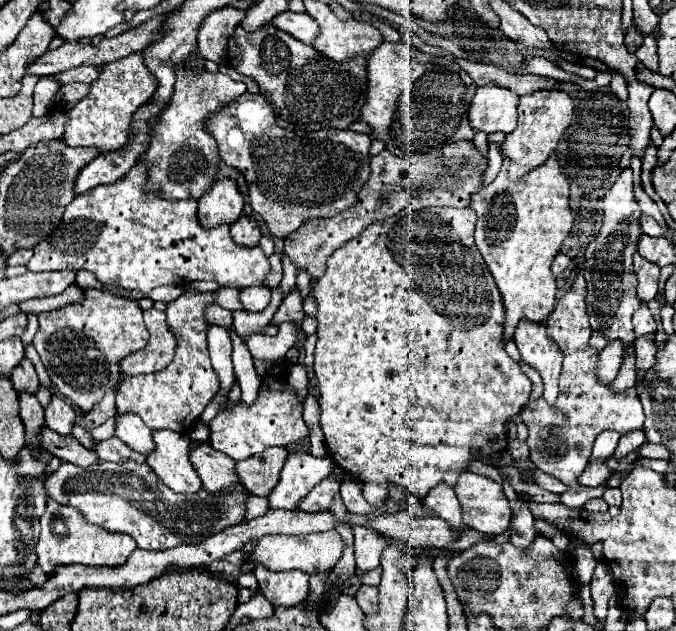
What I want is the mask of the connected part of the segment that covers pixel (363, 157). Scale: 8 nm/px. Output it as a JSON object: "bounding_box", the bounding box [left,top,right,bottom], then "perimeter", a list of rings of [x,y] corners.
{"bounding_box":[204,93,370,237],"perimeter":[[[244,93],[240,99],[234,99],[232,105],[222,105],[204,121],[204,129],[216,139],[220,159],[244,173],[250,187],[250,205],[262,215],[274,237],[288,237],[306,219],[332,217],[346,211],[356,203],[356,195],[370,179],[370,135],[350,129],[322,129],[314,133],[282,129],[274,117],[272,103],[260,93]]]}

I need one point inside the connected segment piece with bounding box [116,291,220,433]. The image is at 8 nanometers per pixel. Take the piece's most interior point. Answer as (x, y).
(174, 398)

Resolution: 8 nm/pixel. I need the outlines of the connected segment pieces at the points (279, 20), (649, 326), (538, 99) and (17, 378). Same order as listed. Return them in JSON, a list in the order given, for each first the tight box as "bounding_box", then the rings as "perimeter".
[{"bounding_box":[272,11,320,43],"perimeter":[[[284,11],[280,15],[276,15],[272,19],[272,23],[276,27],[280,27],[282,31],[290,33],[292,37],[296,37],[302,43],[312,43],[312,39],[316,39],[316,31],[320,31],[320,27],[316,27],[316,21],[312,17],[308,17],[308,13],[294,13],[294,11]]]},{"bounding_box":[632,303,656,337],"perimeter":[[[642,303],[638,307],[638,311],[632,317],[632,321],[634,321],[634,333],[636,333],[636,337],[642,337],[642,335],[654,337],[654,333],[656,333],[656,321],[654,321],[650,309],[648,309],[648,303]]]},{"bounding_box":[500,91,574,179],"perimeter":[[[538,91],[522,95],[518,103],[518,127],[510,135],[506,135],[504,143],[500,145],[502,155],[508,155],[512,159],[512,165],[508,169],[510,179],[518,179],[532,167],[542,165],[556,149],[564,131],[570,127],[572,117],[574,117],[574,101],[564,91]]]},{"bounding_box":[10,357,38,393],"perimeter":[[[24,357],[24,363],[20,363],[20,367],[16,367],[16,371],[12,371],[10,379],[12,379],[16,391],[36,393],[36,389],[38,389],[38,375],[36,375],[36,369],[28,357]]]}]

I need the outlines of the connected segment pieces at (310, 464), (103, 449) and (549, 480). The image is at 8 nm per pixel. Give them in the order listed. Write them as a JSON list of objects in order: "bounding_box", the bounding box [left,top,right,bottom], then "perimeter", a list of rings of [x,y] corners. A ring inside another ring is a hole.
[{"bounding_box":[270,451,334,509],"perimeter":[[[290,451],[286,465],[280,473],[280,483],[272,489],[270,493],[270,509],[298,509],[300,499],[304,499],[312,487],[316,487],[322,479],[326,479],[330,475],[330,471],[334,469],[334,463],[330,461],[330,457],[312,457],[310,453],[302,453],[302,451]]]},{"bounding_box":[92,437,146,463],"perimeter":[[[114,437],[114,441],[94,441],[92,451],[102,459],[102,461],[122,461],[122,459],[134,459],[136,463],[146,463],[146,457],[140,455],[138,451],[132,451],[128,445],[120,443],[120,439]]]},{"bounding_box":[534,467,568,493],"perimeter":[[[534,467],[534,479],[538,481],[538,485],[540,485],[542,489],[548,489],[548,491],[554,491],[554,493],[564,493],[564,491],[568,491],[568,487],[566,487],[564,483],[560,483],[556,477],[550,477],[550,475],[542,473],[542,471],[538,471],[536,467]]]}]

